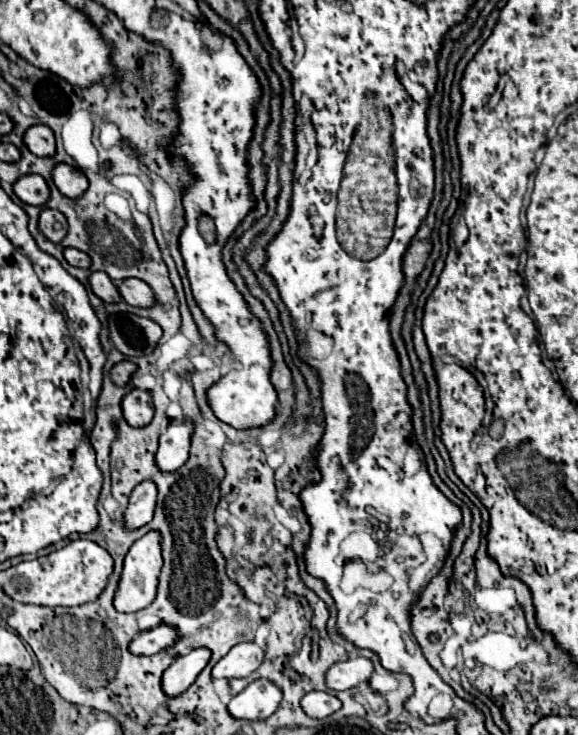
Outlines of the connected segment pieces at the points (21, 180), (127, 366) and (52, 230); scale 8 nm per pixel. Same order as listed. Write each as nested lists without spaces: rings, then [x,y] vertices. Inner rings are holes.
[[[22,175],[16,179],[16,183],[12,185],[14,193],[18,195],[18,199],[22,203],[28,205],[44,205],[46,197],[48,197],[48,185],[42,177],[38,175]]]
[[[124,359],[124,361],[116,363],[116,365],[110,369],[110,377],[112,377],[112,381],[114,381],[116,385],[124,387],[124,385],[130,381],[130,377],[132,377],[134,371],[136,371],[136,365],[134,365],[132,361]]]
[[[42,209],[38,219],[38,229],[52,243],[60,243],[62,237],[66,235],[66,217],[56,209]]]

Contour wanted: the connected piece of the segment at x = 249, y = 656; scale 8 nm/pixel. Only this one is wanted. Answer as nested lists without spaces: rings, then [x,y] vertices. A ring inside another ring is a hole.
[[[254,641],[238,643],[212,667],[212,679],[248,677],[252,671],[260,667],[262,659],[264,659],[264,649],[258,643]]]

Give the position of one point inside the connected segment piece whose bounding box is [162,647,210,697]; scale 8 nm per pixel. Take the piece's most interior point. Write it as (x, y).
(183, 671)

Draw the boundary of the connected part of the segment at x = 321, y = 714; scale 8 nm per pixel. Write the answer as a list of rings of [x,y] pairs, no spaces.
[[[312,691],[312,693],[306,693],[300,701],[304,713],[312,719],[324,719],[328,715],[332,715],[334,711],[338,711],[342,707],[342,703],[330,695],[330,693],[324,693],[324,691]]]

